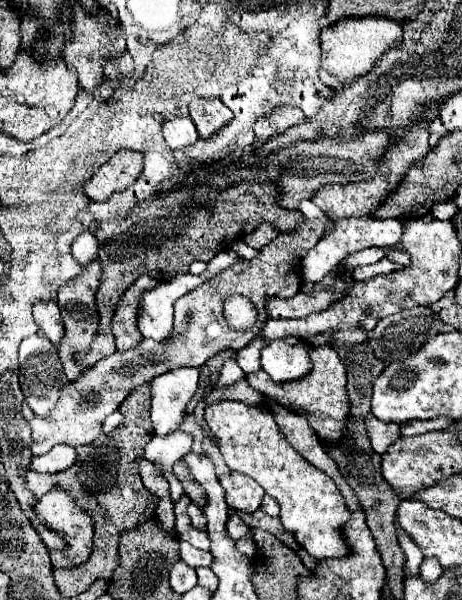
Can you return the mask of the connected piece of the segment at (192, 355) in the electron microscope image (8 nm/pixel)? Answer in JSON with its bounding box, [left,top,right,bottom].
[26,216,330,456]

